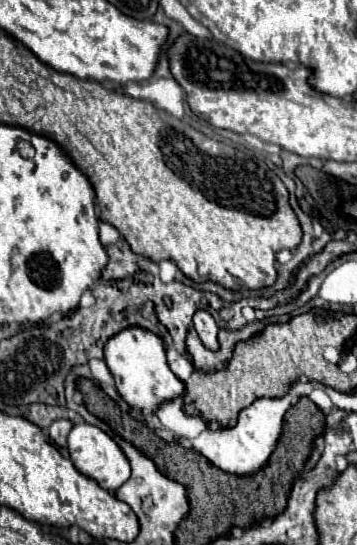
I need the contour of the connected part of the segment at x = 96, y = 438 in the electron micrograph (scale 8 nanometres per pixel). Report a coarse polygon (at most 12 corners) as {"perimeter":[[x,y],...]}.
{"perimeter":[[73,425],[73,465],[103,489],[129,479],[127,457],[99,427]]}

